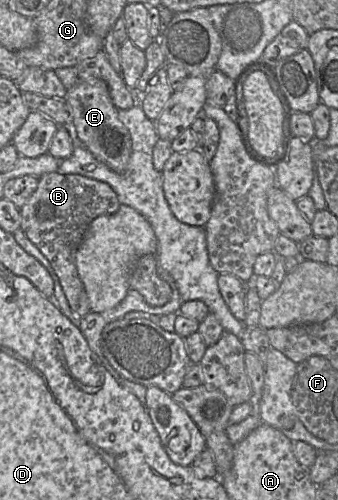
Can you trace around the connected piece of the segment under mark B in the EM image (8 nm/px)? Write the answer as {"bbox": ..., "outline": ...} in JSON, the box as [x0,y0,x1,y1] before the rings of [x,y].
{"bbox":[20,172,121,315],"outline":[[[51,172],[38,179],[38,186],[20,208],[21,230],[49,261],[54,281],[58,281],[69,306],[79,315],[91,312],[87,293],[76,268],[76,253],[90,223],[101,215],[118,211],[121,203],[106,182],[79,174]]]}

